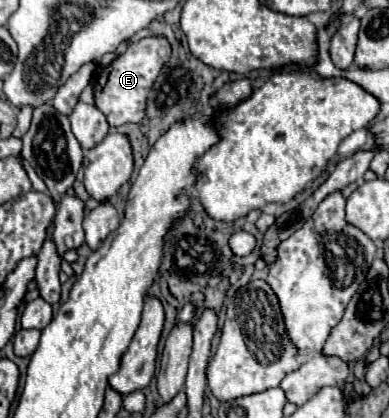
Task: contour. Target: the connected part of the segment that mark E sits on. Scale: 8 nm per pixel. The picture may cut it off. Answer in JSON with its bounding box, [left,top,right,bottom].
[95,36,171,126]

